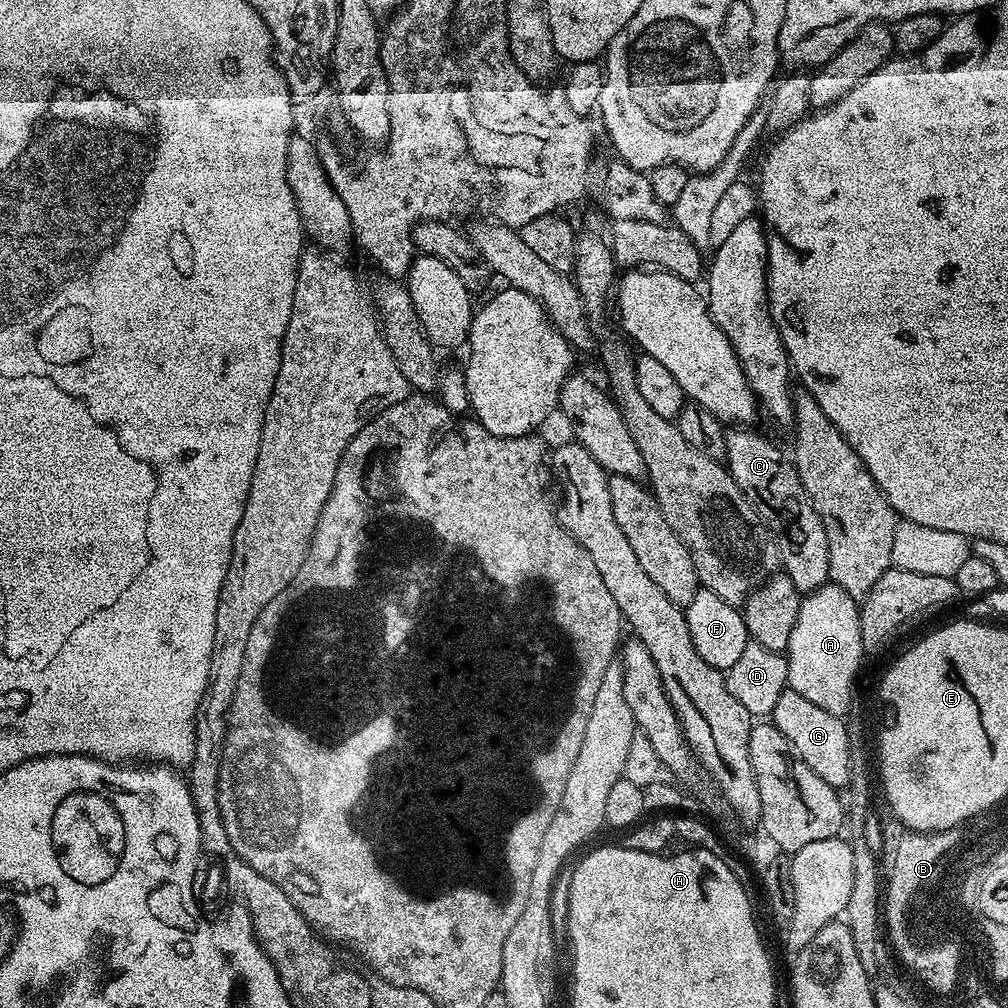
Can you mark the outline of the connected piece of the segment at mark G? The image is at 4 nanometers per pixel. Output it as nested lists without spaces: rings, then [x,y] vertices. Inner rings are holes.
[[[787,687],[782,694],[778,694],[778,703],[770,717],[770,723],[790,742],[792,751],[822,782],[826,782],[831,788],[844,790],[849,787],[851,778],[851,750],[848,746],[847,726],[841,717],[814,706],[814,702],[796,693],[794,689]]]

